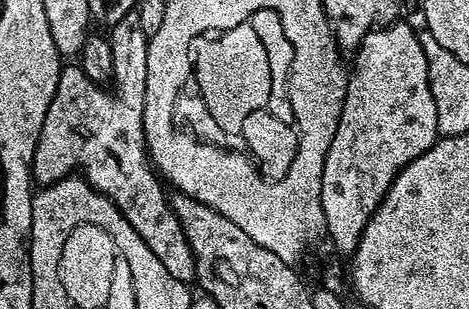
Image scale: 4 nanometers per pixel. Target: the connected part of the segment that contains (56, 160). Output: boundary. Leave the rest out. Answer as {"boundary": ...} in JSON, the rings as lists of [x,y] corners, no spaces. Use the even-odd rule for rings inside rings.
{"boundary":[[[127,17],[109,28],[108,38],[116,45],[116,62],[113,82],[118,83],[118,99],[106,92],[105,86],[94,83],[82,71],[81,66],[63,66],[62,76],[56,85],[56,93],[52,97],[52,105],[48,105],[48,113],[44,117],[44,125],[40,129],[40,137],[36,145],[36,153],[32,164],[32,179],[35,184],[45,185],[81,172],[86,182],[91,183],[104,197],[108,197],[120,209],[120,213],[140,233],[140,237],[160,257],[160,265],[176,277],[176,281],[187,285],[195,282],[194,254],[188,245],[188,237],[184,237],[184,229],[170,208],[168,191],[161,187],[159,176],[152,170],[148,158],[145,131],[142,128],[144,113],[144,95],[148,74],[148,37],[144,29],[140,29],[137,18]]]}

